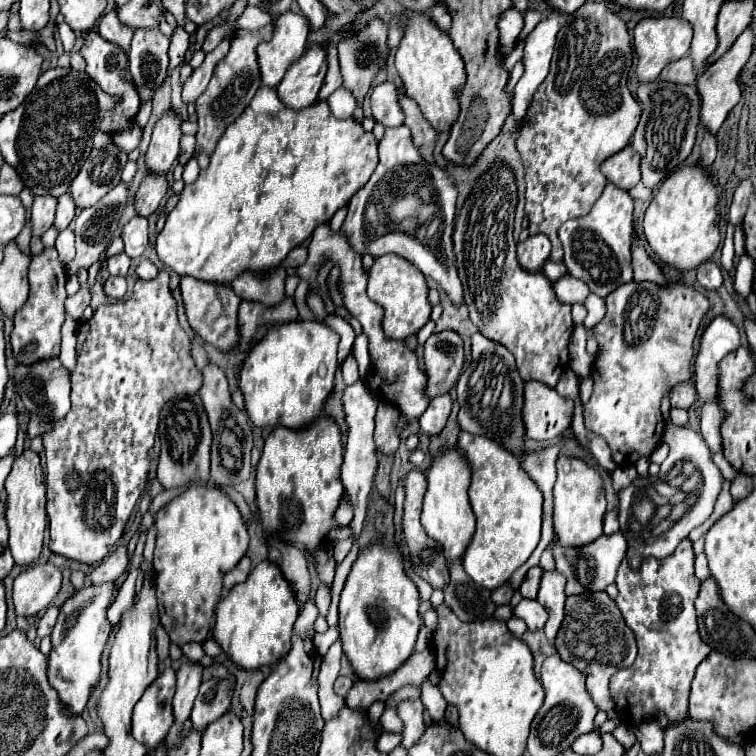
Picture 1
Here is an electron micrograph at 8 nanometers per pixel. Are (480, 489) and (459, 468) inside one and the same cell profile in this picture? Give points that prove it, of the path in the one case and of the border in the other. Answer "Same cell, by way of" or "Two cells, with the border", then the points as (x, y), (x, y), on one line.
Two cells, with the border (457, 447), (469, 461), (472, 476), (468, 495), (476, 516), (476, 530), (471, 544), (469, 544), (469, 549), (465, 552), (465, 557), (462, 560)

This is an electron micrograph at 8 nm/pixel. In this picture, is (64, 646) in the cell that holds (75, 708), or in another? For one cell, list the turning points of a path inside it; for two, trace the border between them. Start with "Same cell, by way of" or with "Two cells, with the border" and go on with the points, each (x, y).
Same cell, by way of (78, 690)

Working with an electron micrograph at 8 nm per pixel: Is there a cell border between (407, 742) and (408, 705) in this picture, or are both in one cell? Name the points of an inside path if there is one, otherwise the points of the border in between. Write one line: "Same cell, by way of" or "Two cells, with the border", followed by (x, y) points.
Same cell, by way of (411, 724)

